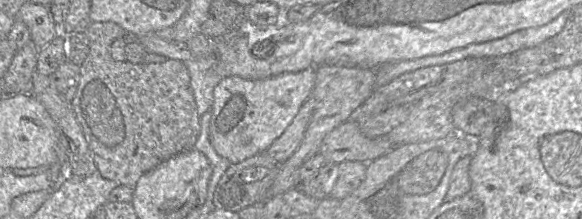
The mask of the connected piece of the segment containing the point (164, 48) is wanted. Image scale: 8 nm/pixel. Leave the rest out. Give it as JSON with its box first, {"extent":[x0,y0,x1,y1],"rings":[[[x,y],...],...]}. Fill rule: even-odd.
{"extent":[71,22,201,188],"rings":[[[92,22],[84,33],[90,50],[80,66],[80,82],[71,105],[103,178],[135,188],[143,174],[174,155],[193,149],[199,137],[201,116],[194,98],[189,70],[184,63],[193,59],[194,54],[186,42],[176,38],[174,27],[166,27],[137,39],[148,53],[165,56],[167,60],[163,63],[132,64],[127,60],[115,61],[111,56],[111,44],[119,38],[130,39],[117,23]]]}

